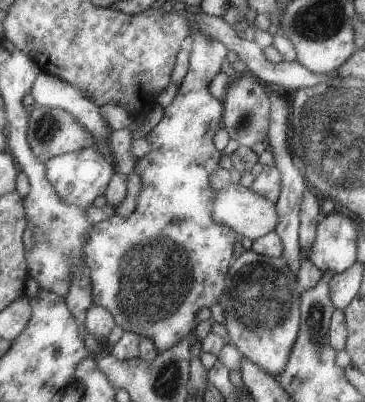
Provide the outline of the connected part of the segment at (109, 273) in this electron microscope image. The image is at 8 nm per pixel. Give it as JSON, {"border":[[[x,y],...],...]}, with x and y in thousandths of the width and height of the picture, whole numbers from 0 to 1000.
{"border":[[[529,80],[515,112],[526,127],[518,179],[468,264],[452,271],[447,299],[400,338],[414,356],[408,383],[375,396],[367,428],[389,438],[375,517],[351,540],[312,532],[260,555],[227,609],[230,642],[252,667],[258,756],[293,766],[345,826],[408,838],[436,878],[460,873],[534,826],[545,771],[603,756],[630,714],[644,607],[663,592],[644,570],[592,550],[581,530],[597,478],[578,438],[608,418],[611,393],[586,343],[611,313],[614,251],[595,249],[573,229],[573,209],[636,132],[619,109],[553,80]]]}

